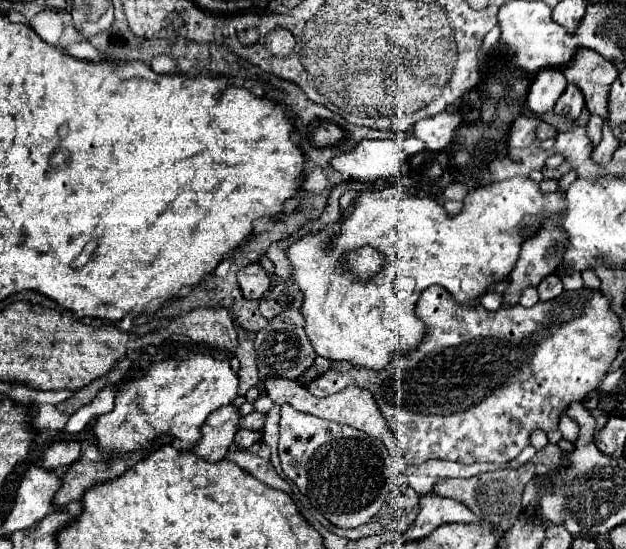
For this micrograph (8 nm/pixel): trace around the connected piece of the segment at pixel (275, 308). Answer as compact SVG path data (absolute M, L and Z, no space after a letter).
M261 300L261 306L259 306L261 314L267 318L267 320L273 320L279 312L281 312L281 306L275 302L275 300Z

